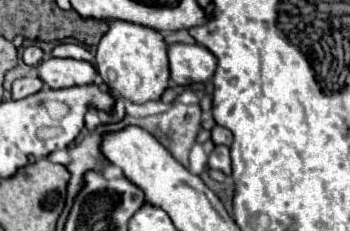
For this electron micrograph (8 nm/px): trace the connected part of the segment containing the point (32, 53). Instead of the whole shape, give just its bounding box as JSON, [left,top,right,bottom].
[23,46,45,66]

